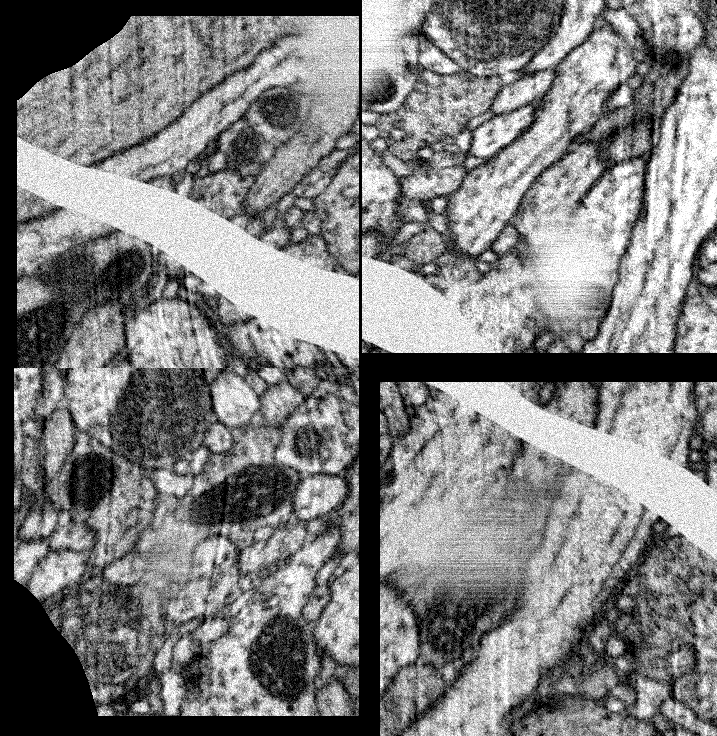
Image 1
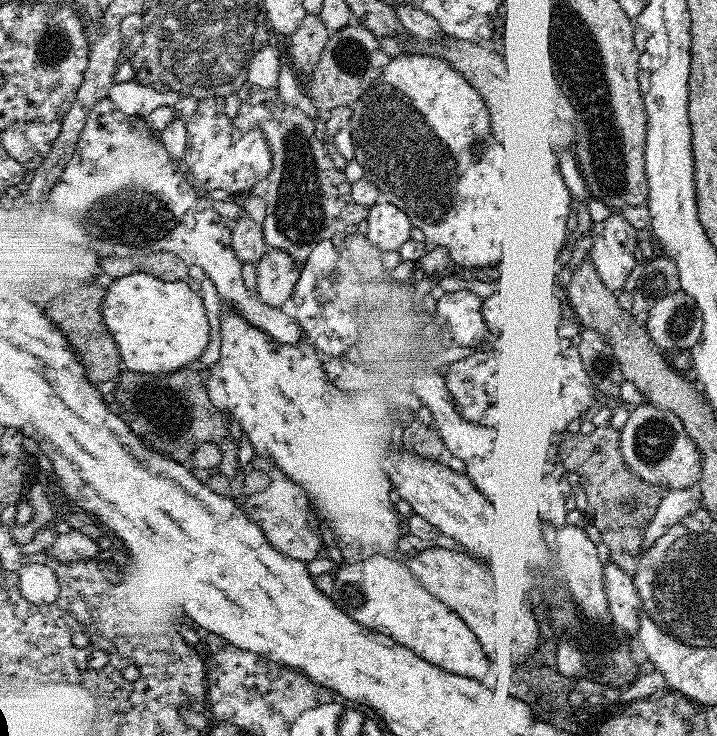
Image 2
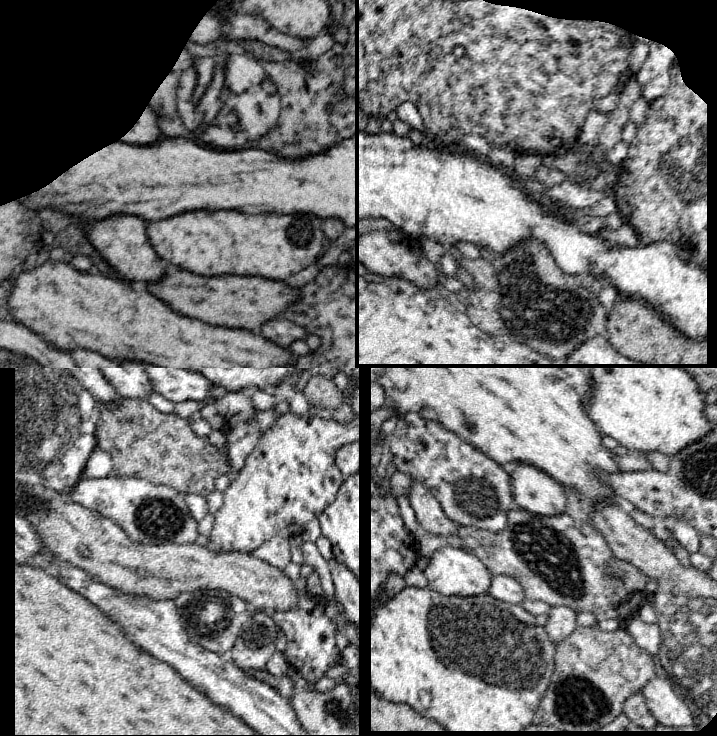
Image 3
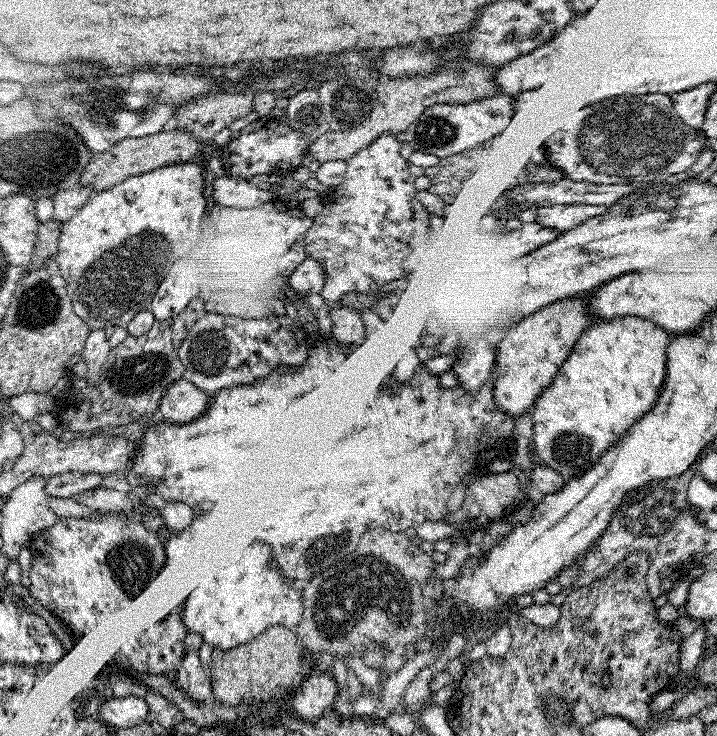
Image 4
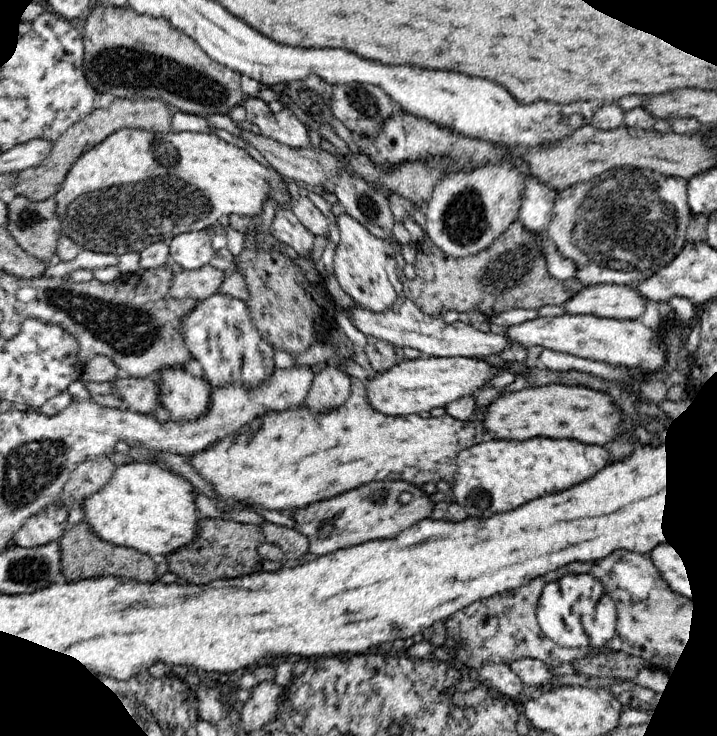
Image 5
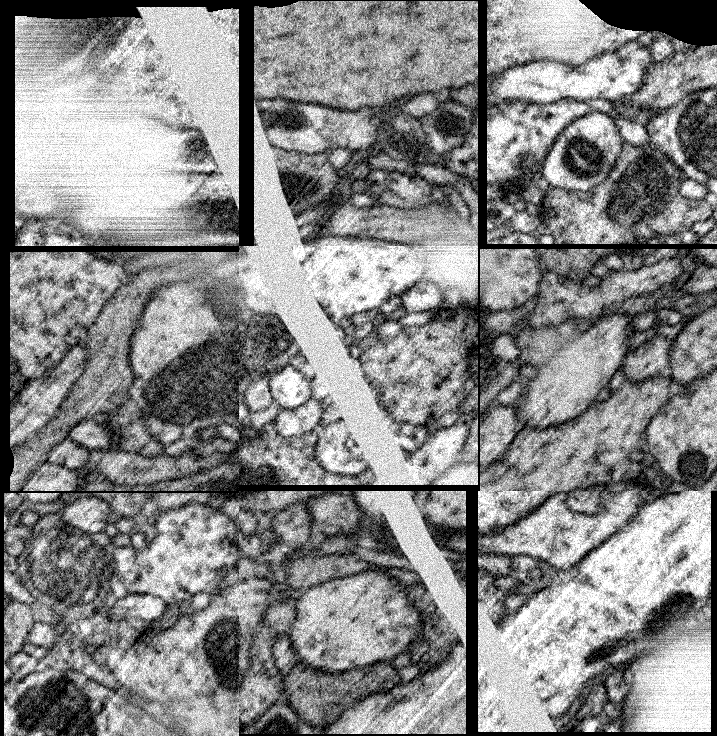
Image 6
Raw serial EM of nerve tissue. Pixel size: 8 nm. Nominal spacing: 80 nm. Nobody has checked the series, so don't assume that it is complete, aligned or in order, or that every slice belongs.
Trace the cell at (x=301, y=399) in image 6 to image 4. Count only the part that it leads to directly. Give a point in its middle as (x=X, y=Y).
(x=181, y=283)

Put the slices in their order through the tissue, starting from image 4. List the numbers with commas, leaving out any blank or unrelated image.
4, 3, 1, 2, 5, 6

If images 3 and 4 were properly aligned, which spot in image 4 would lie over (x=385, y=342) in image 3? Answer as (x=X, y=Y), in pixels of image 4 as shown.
(x=405, y=439)

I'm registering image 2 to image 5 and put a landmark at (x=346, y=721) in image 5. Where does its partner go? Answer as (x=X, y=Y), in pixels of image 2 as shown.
(x=99, y=628)

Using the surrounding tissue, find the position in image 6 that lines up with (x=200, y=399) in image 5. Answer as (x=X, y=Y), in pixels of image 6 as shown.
(x=338, y=507)

